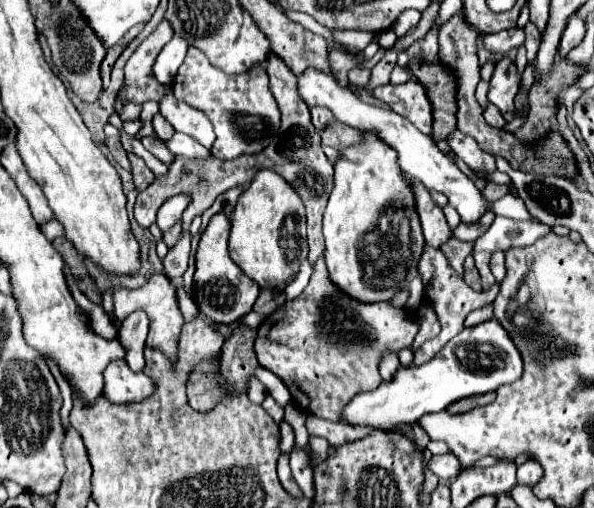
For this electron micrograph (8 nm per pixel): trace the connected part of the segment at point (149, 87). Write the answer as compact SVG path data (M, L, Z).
M162 20L160 26L136 48L124 68L124 82L118 102L128 100L136 104L144 104L148 100L160 102L164 98L164 88L156 84L150 76L150 68L158 56L158 52L170 42L174 30L168 20Z

